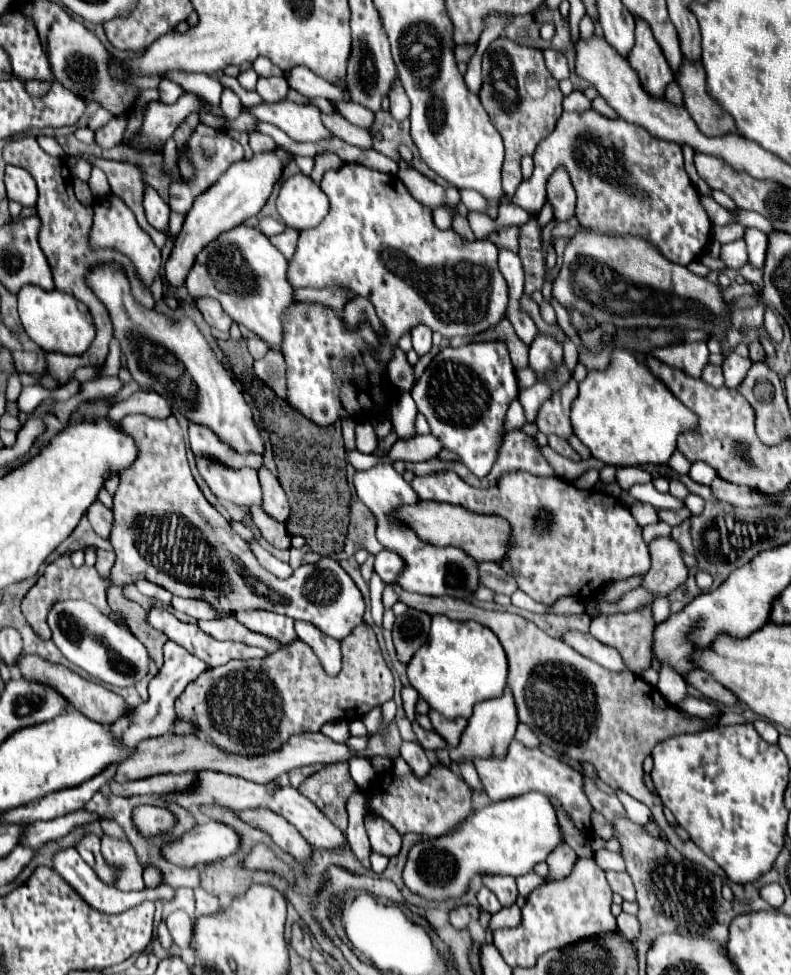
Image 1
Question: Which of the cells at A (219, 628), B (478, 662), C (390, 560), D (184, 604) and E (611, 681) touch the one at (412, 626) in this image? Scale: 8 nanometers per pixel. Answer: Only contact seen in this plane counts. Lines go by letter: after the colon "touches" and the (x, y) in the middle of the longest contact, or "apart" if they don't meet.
A: apart
B: touches (423, 642)
C: apart
D: apart
E: touches (422, 610)

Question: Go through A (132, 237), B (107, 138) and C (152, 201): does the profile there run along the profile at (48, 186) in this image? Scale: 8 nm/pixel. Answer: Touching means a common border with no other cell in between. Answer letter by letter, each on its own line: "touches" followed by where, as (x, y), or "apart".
A: touches (88, 241)
B: apart
C: apart

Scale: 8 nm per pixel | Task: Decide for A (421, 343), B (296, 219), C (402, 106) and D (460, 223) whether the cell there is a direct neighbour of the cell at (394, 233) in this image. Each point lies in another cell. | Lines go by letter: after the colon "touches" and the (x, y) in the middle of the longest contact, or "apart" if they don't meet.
A: touches (422, 324)
B: touches (327, 212)
C: apart
D: touches (462, 236)

